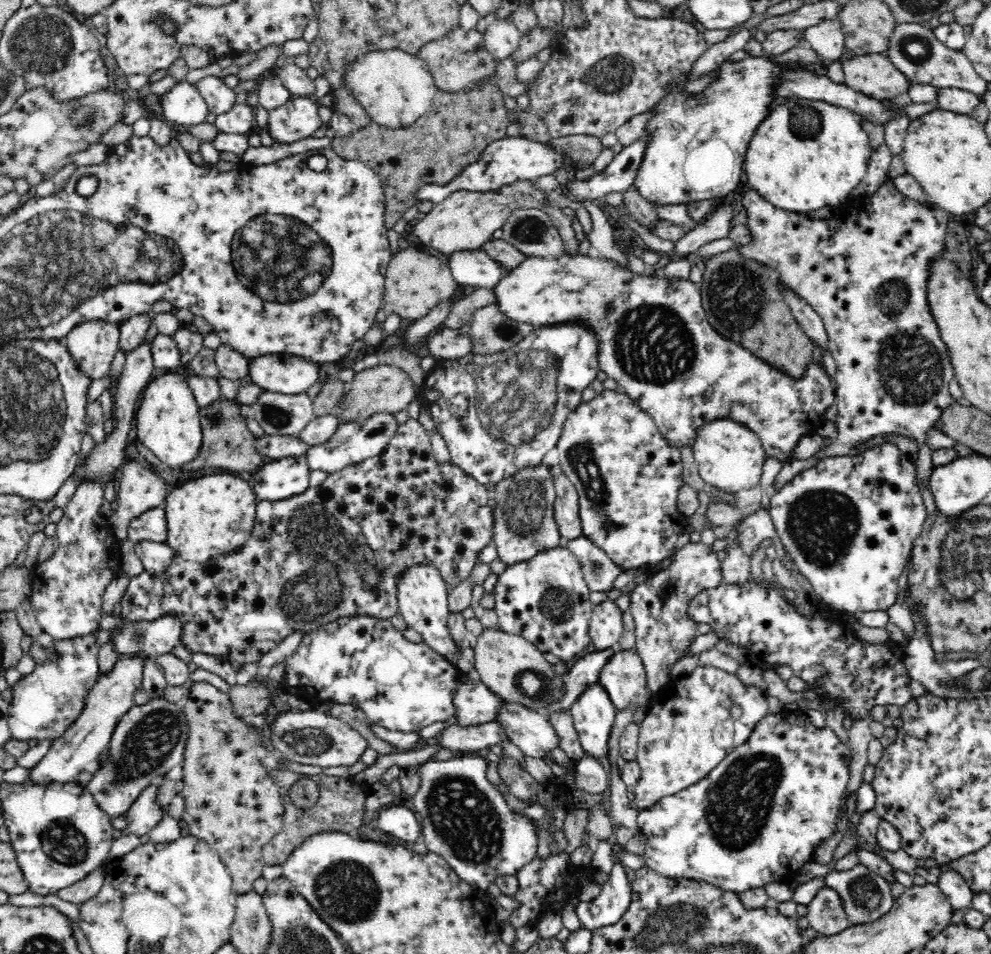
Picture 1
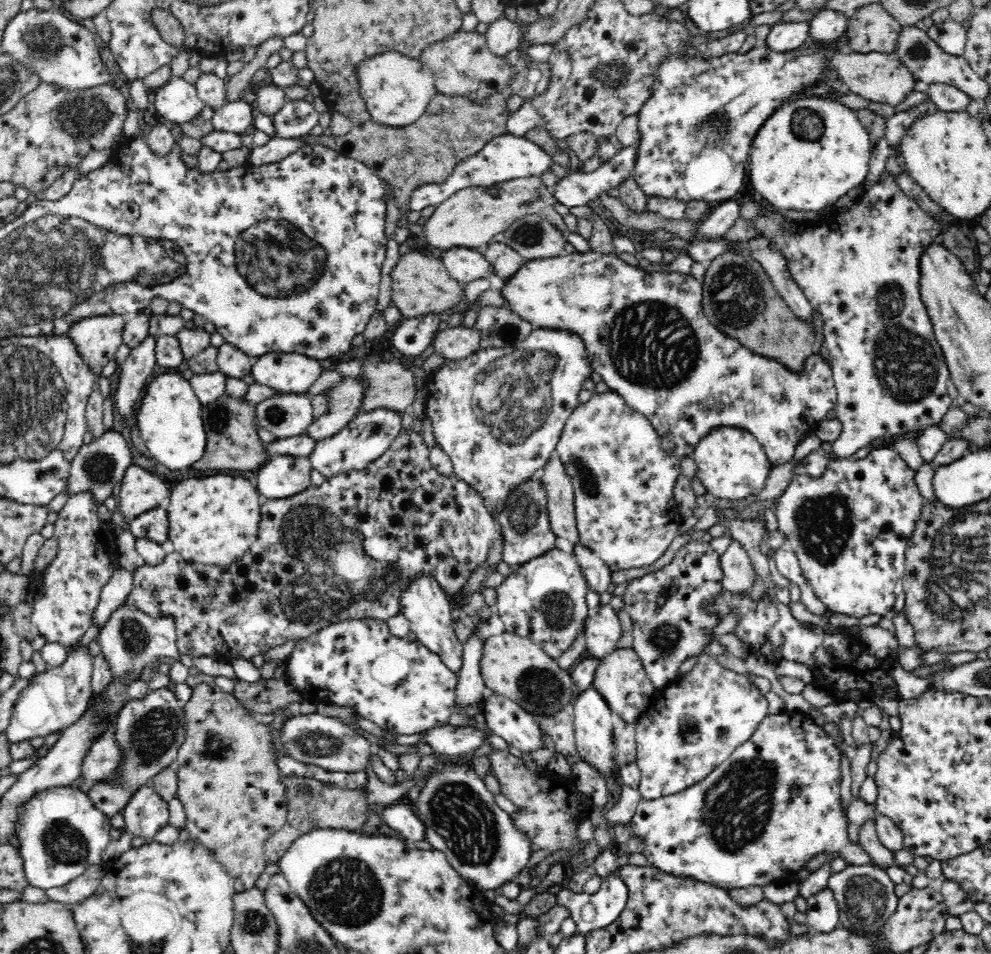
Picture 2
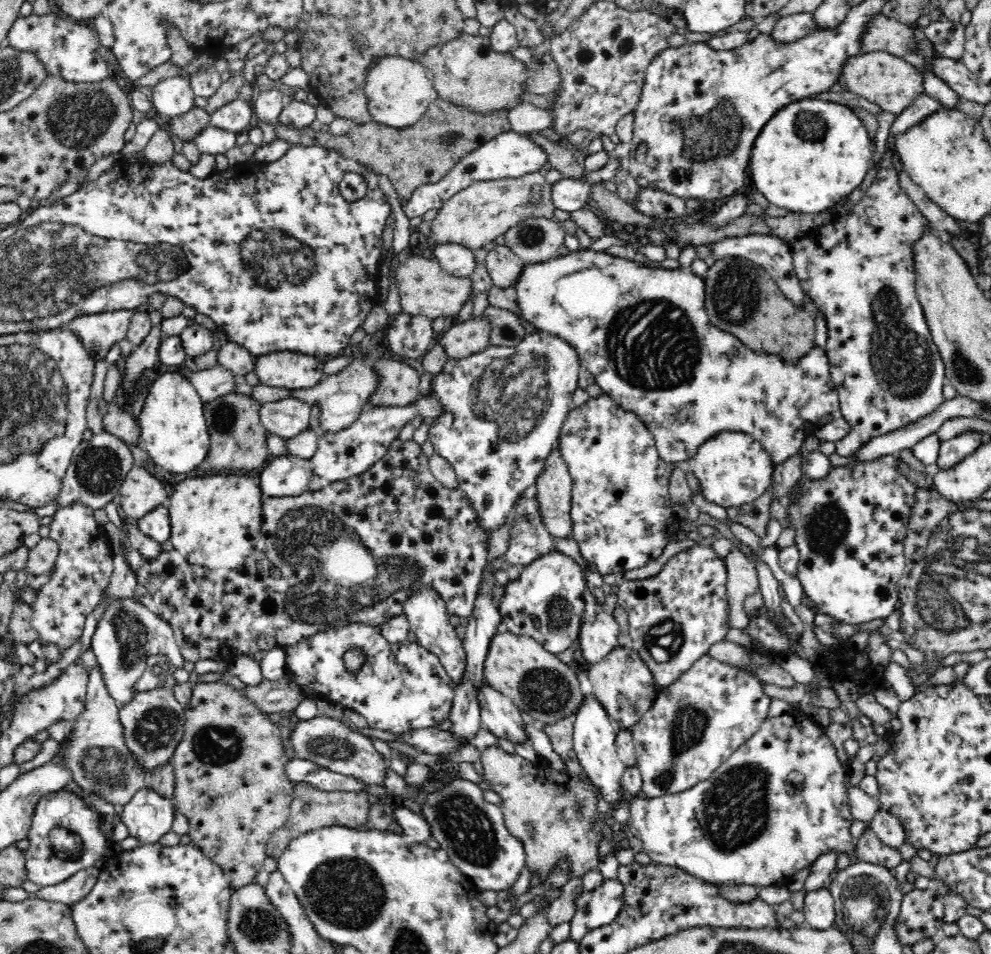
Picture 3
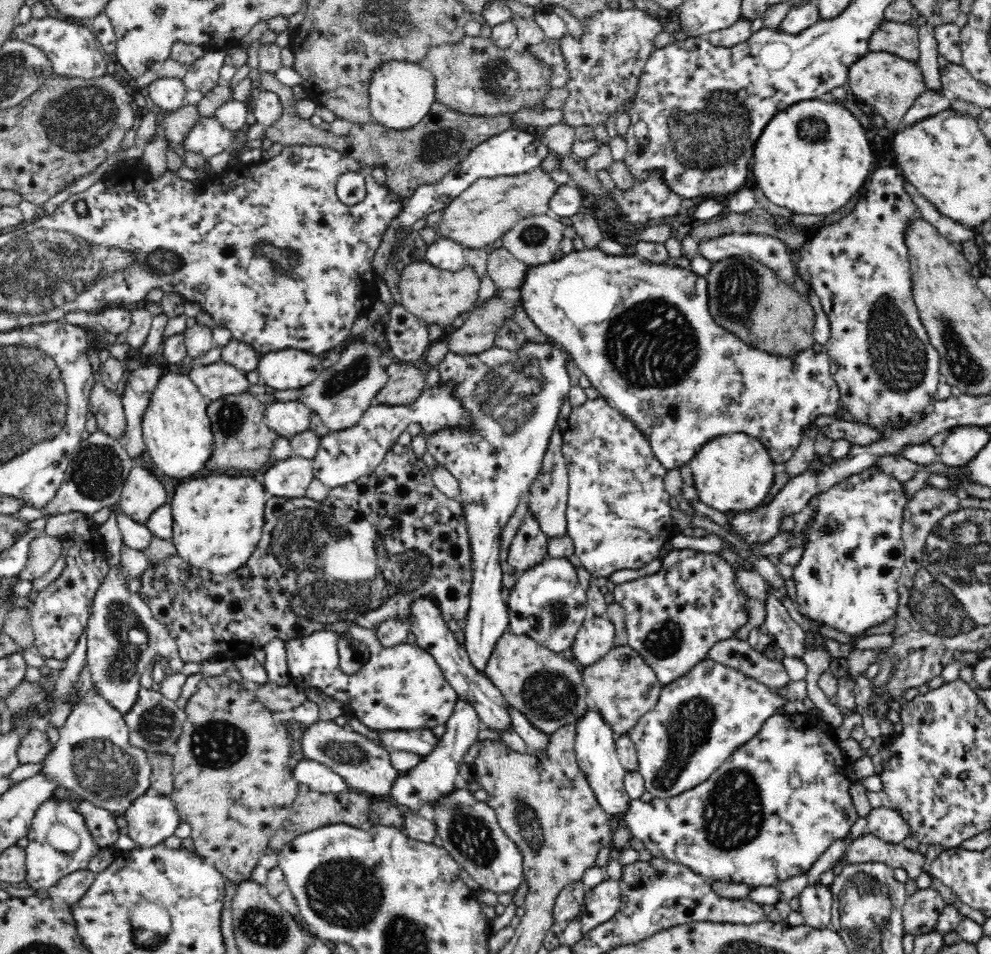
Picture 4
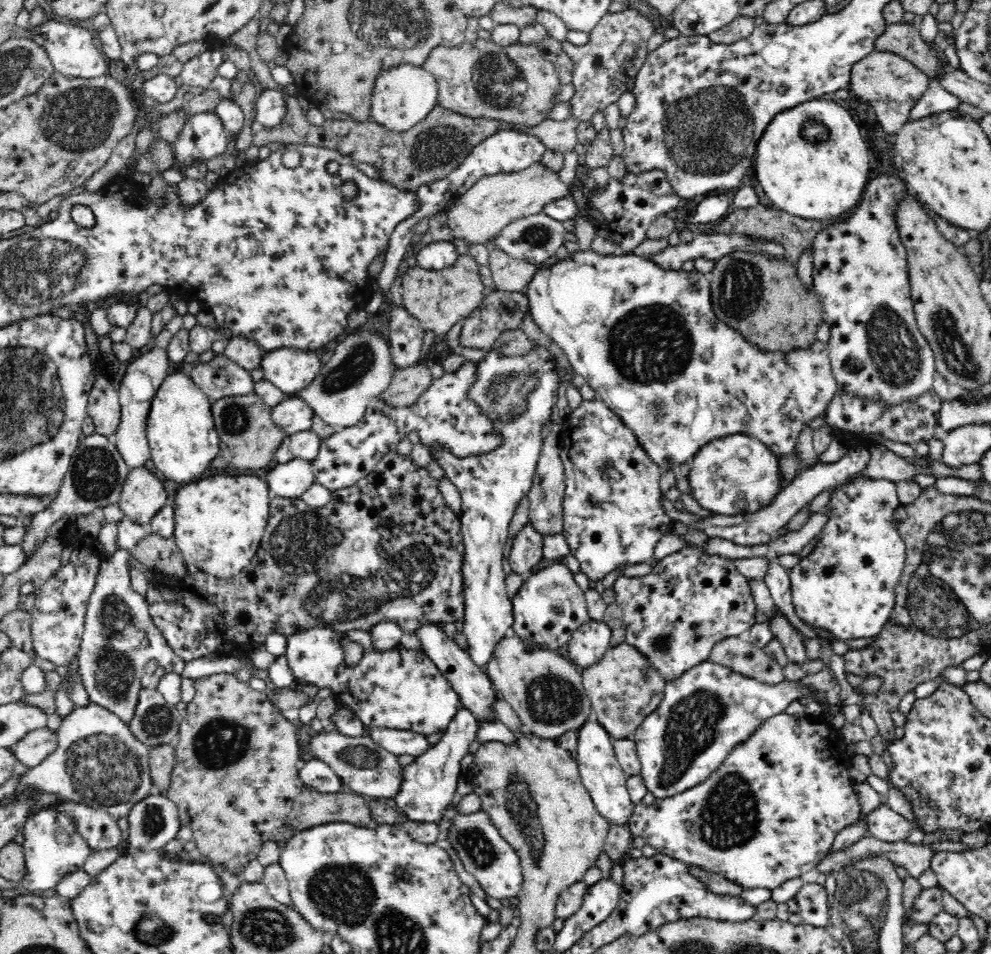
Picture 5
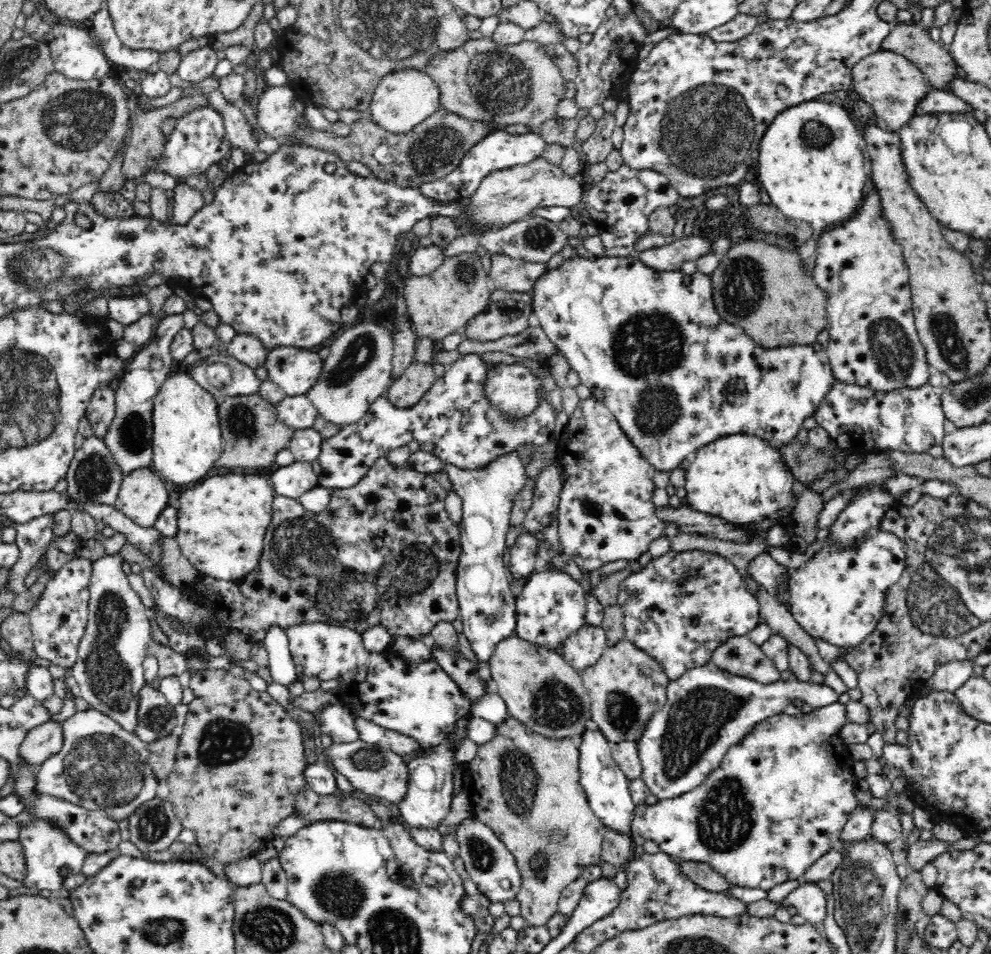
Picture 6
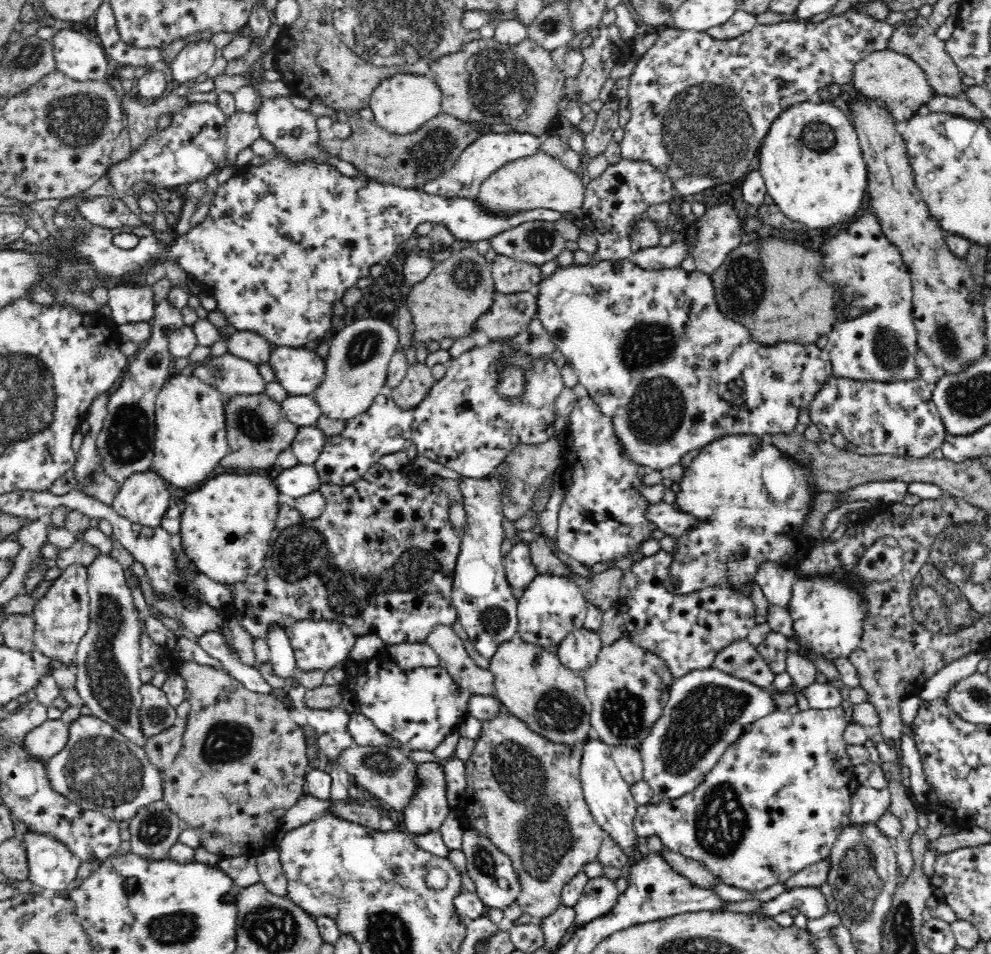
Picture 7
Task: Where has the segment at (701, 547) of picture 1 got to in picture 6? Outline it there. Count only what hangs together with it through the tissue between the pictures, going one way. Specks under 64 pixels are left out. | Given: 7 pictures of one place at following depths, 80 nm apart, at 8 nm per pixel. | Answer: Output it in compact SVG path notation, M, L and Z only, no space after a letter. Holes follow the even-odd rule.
M691 550L675 553L670 551L658 558L646 557L641 560L642 566L638 570L632 571L620 585L620 592L618 593L617 606L622 610L624 614L625 624L625 640L633 642L640 650L647 652L654 660L657 660L661 665L668 678L676 680L680 678L687 670L694 667L701 667L708 664L712 658L714 650L716 650L721 644L724 644L725 640L732 637L747 636L748 632L758 626L758 618L760 618L760 603L758 599L754 597L747 589L744 580L740 577L738 570L734 564L731 564L726 558L716 554L710 553L704 550ZM685 576L687 578L681 585L676 585L676 578Z

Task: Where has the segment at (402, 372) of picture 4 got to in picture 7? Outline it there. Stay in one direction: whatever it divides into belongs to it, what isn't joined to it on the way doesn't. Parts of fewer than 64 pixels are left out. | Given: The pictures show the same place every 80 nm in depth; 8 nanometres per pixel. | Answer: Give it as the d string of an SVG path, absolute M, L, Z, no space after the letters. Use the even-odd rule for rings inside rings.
M416 363L408 368L404 380L392 389L391 398L400 409L413 410L422 403L435 382L431 368Z

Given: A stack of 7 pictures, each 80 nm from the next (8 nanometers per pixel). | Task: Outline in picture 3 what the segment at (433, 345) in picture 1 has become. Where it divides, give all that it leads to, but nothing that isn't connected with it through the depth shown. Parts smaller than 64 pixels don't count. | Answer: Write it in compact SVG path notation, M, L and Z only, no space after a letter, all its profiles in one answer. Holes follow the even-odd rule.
M473 316L463 323L457 322L447 332L438 336L438 344L442 345L452 359L467 358L486 350L490 346L492 334L489 316Z

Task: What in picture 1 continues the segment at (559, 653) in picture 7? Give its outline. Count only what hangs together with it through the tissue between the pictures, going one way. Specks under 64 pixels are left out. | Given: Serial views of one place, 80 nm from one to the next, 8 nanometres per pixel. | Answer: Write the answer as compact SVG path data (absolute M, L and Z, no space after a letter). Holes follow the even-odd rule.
M609 599L593 608L592 617L588 622L591 646L589 651L603 651L619 642L623 633L622 616L623 613L620 612L615 601Z

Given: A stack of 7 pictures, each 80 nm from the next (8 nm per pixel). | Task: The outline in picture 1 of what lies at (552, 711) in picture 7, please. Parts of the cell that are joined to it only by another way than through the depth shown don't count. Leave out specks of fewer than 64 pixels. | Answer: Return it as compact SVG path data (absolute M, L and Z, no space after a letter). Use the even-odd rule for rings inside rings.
M487 629L478 638L471 652L473 666L478 678L490 689L490 692L506 701L523 704L533 711L549 708L563 697L563 675L556 673L538 647L517 634L508 634L502 630Z

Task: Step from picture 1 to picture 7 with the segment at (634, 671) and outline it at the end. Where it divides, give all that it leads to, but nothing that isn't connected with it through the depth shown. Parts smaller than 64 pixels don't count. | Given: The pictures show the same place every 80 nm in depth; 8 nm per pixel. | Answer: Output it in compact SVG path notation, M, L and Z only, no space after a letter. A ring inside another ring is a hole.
M623 636L615 640L610 646L601 648L596 662L593 662L582 674L587 697L590 699L592 710L590 713L591 726L598 733L600 741L609 747L628 745L638 748L639 744L651 731L652 725L660 718L666 703L672 683L676 680L666 662L657 654L640 648L630 639Z

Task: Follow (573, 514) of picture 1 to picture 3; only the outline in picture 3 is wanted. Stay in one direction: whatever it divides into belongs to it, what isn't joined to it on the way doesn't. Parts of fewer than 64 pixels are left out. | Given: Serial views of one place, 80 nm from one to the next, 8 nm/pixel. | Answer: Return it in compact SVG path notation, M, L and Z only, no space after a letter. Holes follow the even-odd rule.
M559 436L535 486L534 499L538 501L538 511L546 530L554 538L572 537L570 506L573 482L559 449Z

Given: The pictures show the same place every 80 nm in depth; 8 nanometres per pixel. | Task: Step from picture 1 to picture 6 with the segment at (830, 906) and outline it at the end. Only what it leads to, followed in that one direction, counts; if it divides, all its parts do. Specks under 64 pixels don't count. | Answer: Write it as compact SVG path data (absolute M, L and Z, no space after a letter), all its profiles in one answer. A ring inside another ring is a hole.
M817 884L799 885L777 904L786 908L795 906L797 914L805 918L808 924L823 922L826 916L826 896Z

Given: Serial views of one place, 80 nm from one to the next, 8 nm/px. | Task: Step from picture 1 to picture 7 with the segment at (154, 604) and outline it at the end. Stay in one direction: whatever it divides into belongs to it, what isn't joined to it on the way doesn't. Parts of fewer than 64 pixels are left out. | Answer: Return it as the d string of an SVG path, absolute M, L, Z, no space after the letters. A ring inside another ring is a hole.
M374 464L364 474L348 486L338 486L332 483L322 483L319 488L320 494L326 501L322 514L314 520L308 521L300 517L296 509L281 504L279 506L279 519L271 534L268 557L264 568L258 574L252 575L246 582L227 585L232 592L232 603L229 609L222 608L245 626L245 629L254 637L265 639L272 627L282 627L286 630L292 624L300 621L336 621L346 625L350 631L358 636L376 634L385 646L400 643L419 643L437 626L452 626L456 622L457 611L453 606L451 590L457 556L461 549L461 534L456 531L449 519L449 508L451 505L447 492L440 487L438 480L430 480L415 470L405 469L399 472L388 472L380 464Z

